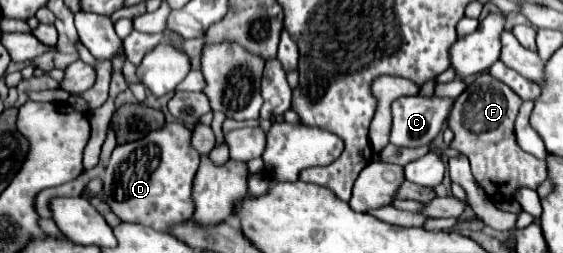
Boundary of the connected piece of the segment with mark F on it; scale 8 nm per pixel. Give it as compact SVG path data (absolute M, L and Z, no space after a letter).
M482 72L456 98L448 116L448 126L454 132L450 148L472 156L472 176L492 202L508 202L520 188L536 190L546 180L546 164L516 144L514 118L520 104L522 98L518 94L488 72Z

